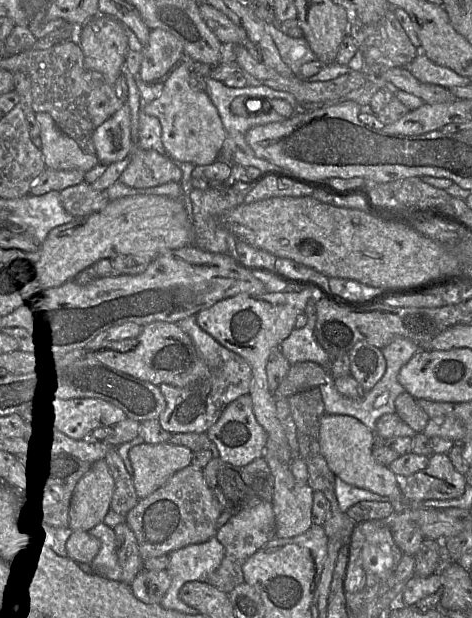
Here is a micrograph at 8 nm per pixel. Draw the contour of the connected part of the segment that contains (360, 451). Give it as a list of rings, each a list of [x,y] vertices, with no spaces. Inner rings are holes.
[[[324,413],[320,419],[319,444],[329,469],[342,481],[389,499],[402,498],[400,479],[389,467],[377,463],[373,458],[374,432],[356,418]]]

